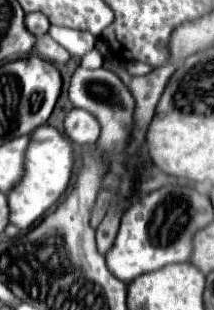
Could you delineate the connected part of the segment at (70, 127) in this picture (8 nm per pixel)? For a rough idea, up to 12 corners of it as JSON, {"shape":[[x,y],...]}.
{"shape":[[74,107],[64,117],[64,133],[78,145],[96,143],[100,123]]}

